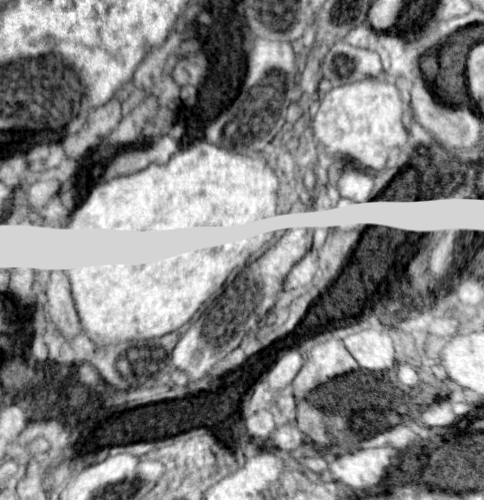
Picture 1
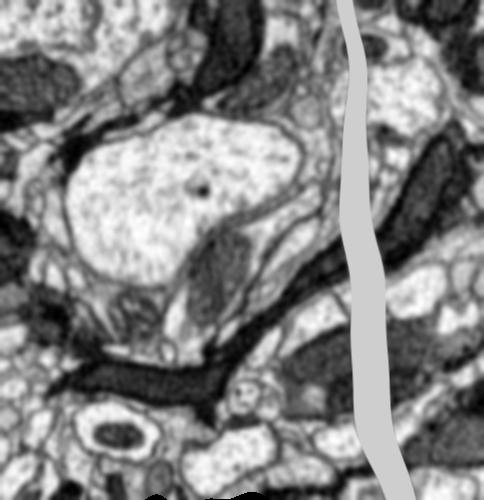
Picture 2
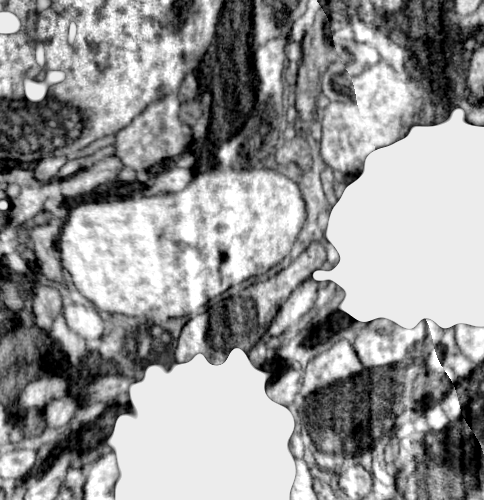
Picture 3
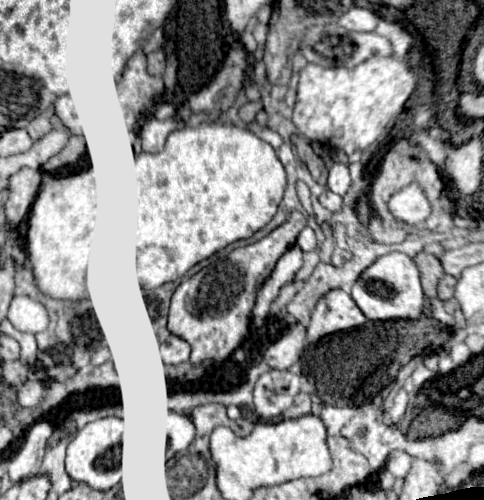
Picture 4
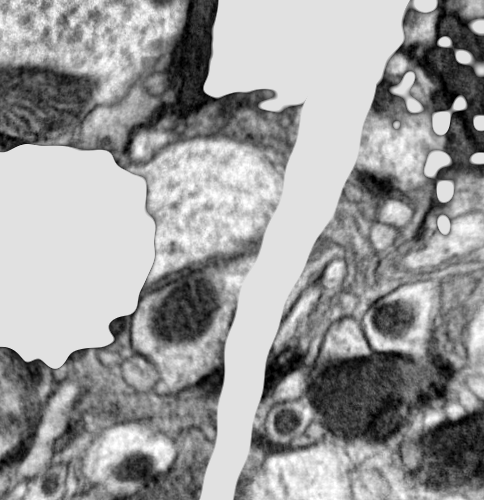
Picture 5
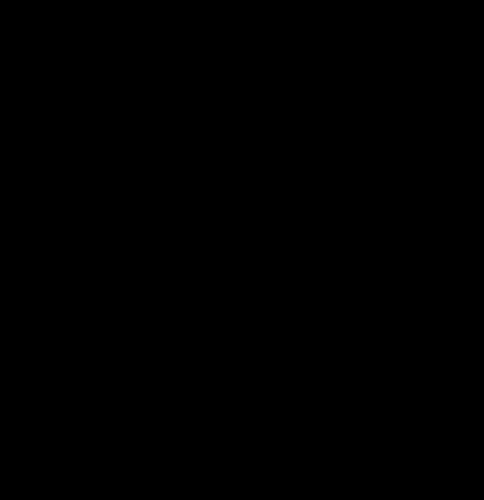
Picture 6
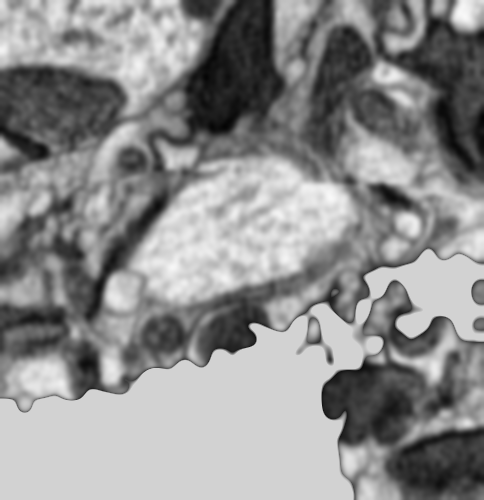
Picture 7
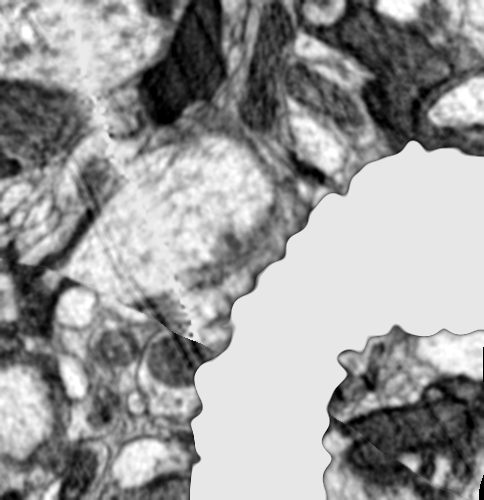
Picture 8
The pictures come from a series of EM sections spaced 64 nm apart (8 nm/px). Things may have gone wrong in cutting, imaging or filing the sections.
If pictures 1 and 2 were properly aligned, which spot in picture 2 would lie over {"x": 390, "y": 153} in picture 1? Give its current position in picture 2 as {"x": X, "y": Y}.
{"x": 422, "y": 125}

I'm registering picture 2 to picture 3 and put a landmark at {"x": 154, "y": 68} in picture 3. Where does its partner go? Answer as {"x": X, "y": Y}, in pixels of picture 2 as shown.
{"x": 141, "y": 17}

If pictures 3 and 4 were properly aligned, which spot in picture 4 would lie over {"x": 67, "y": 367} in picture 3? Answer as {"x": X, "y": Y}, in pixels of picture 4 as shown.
{"x": 20, "y": 359}

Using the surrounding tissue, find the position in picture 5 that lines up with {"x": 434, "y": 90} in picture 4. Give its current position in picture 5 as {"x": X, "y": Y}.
{"x": 468, "y": 133}

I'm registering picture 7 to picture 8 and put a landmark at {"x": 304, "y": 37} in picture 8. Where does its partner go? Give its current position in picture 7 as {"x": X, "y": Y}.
{"x": 383, "y": 64}

